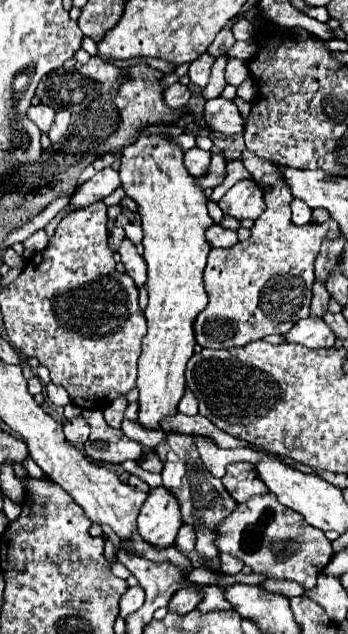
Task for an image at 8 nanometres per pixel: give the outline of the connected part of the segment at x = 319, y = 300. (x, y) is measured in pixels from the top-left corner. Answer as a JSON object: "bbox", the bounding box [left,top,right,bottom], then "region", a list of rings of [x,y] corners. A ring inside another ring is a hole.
{"bbox":[311,281,329,317],"region":[[[315,281],[313,285],[313,301],[311,301],[311,313],[317,317],[323,317],[323,313],[327,311],[327,303],[329,303],[329,291],[325,289],[323,281]]]}

